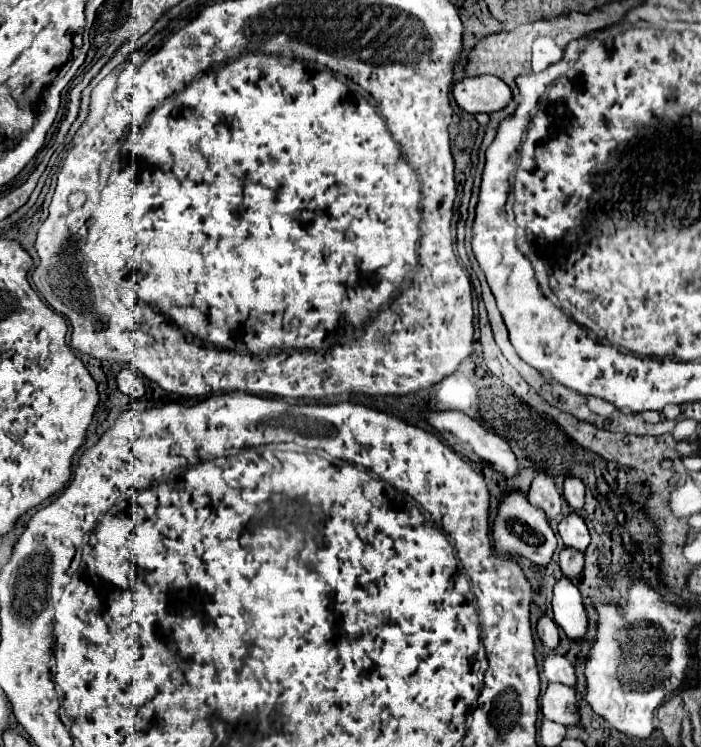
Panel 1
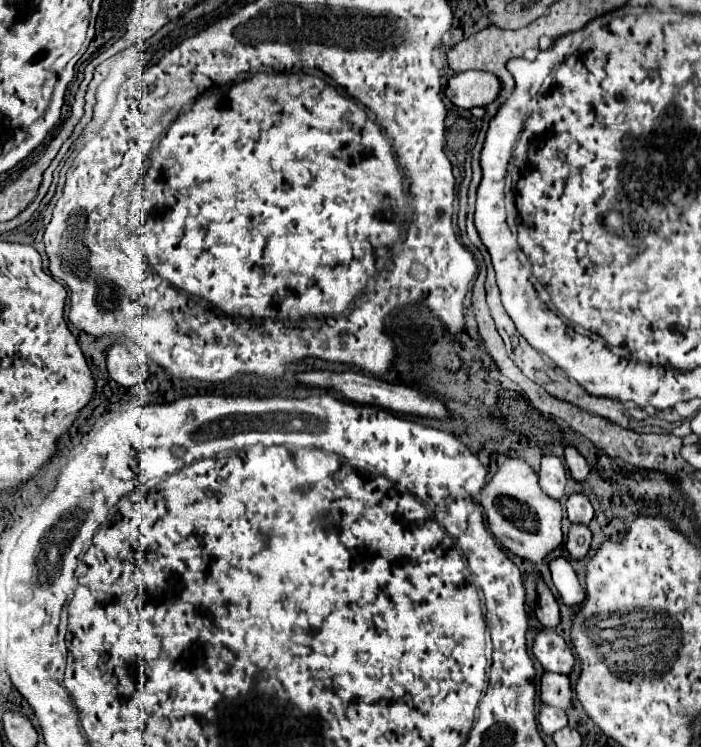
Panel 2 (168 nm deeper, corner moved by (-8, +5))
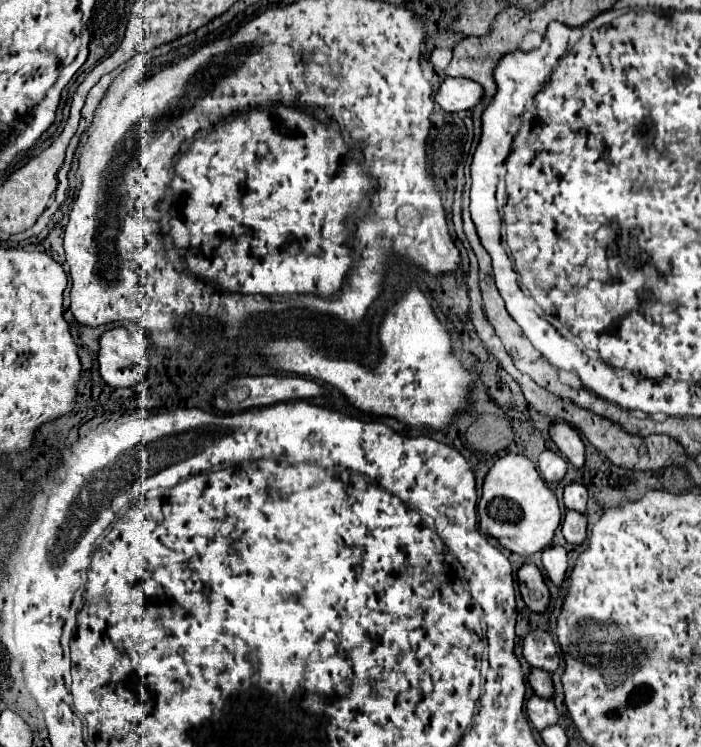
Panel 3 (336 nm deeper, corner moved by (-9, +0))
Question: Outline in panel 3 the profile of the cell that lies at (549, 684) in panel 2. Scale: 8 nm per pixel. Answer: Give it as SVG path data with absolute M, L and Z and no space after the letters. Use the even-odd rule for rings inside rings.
M531 670L529 684L531 684L531 688L535 690L537 696L541 696L545 700L553 700L555 686L553 686L553 680L551 680L549 672L545 672L545 670Z

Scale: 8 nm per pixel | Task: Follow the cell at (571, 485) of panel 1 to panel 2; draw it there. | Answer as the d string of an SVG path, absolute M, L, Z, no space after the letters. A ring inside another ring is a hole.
M566 445L564 447L564 457L566 457L566 465L568 465L572 477L576 481L584 481L588 477L588 473L590 473L590 467L588 467L586 459L580 455L580 451L576 447L572 447L572 445Z

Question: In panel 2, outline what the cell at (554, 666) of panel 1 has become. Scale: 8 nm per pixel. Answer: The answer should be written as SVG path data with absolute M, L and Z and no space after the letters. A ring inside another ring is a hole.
M542 629L536 633L532 653L544 667L544 671L570 675L574 667L574 655L566 641L554 629Z

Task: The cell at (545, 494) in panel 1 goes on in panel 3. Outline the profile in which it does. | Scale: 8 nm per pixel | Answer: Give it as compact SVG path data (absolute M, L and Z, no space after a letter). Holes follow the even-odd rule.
M545 450L539 456L539 472L545 482L559 482L567 472L567 460L557 452Z

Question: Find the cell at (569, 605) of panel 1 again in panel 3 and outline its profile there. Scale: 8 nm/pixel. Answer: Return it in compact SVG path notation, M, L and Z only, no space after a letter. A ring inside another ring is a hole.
M551 546L543 552L543 566L555 586L561 586L567 578L567 552L561 546Z

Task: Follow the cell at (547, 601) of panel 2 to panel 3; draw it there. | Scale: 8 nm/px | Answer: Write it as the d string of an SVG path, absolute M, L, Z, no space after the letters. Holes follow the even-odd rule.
M523 564L519 568L519 590L529 610L537 614L543 614L547 610L551 594L543 580L541 570L535 564Z

